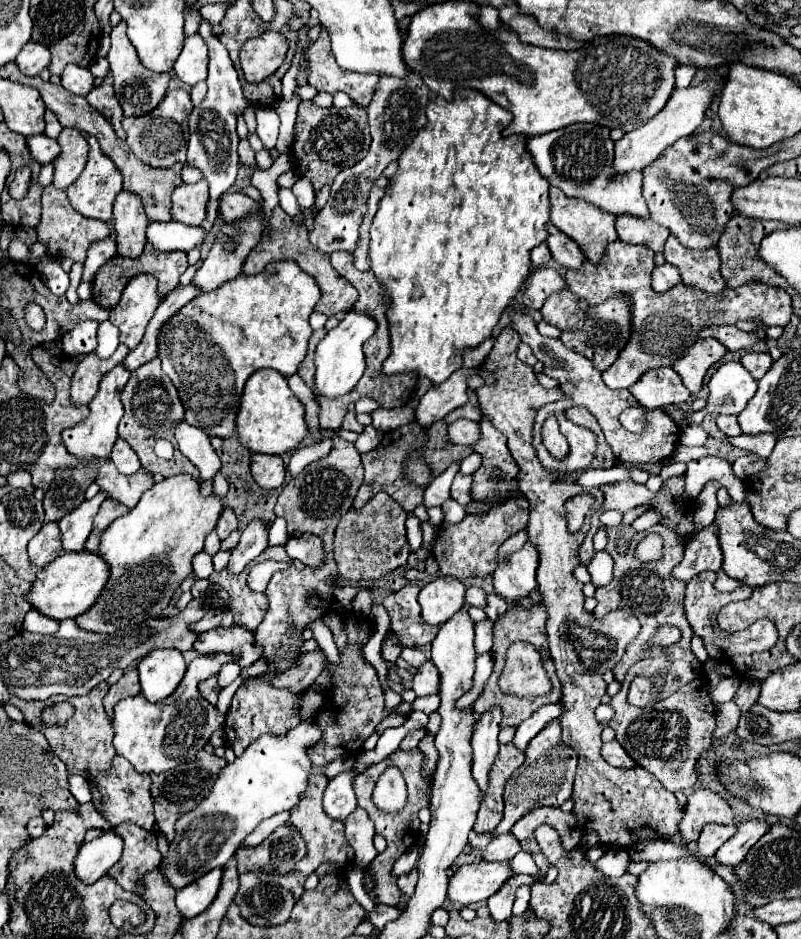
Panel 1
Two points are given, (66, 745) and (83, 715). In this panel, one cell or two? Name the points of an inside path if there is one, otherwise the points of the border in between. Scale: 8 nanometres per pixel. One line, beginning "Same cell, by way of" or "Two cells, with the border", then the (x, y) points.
Same cell, by way of (82, 735)

